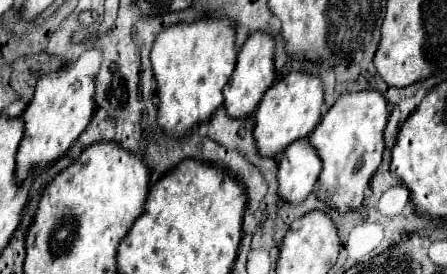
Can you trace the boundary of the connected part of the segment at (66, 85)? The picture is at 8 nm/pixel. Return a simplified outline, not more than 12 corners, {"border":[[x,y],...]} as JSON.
{"border":[[102,51],[44,75],[16,179],[60,159],[96,109]]}

